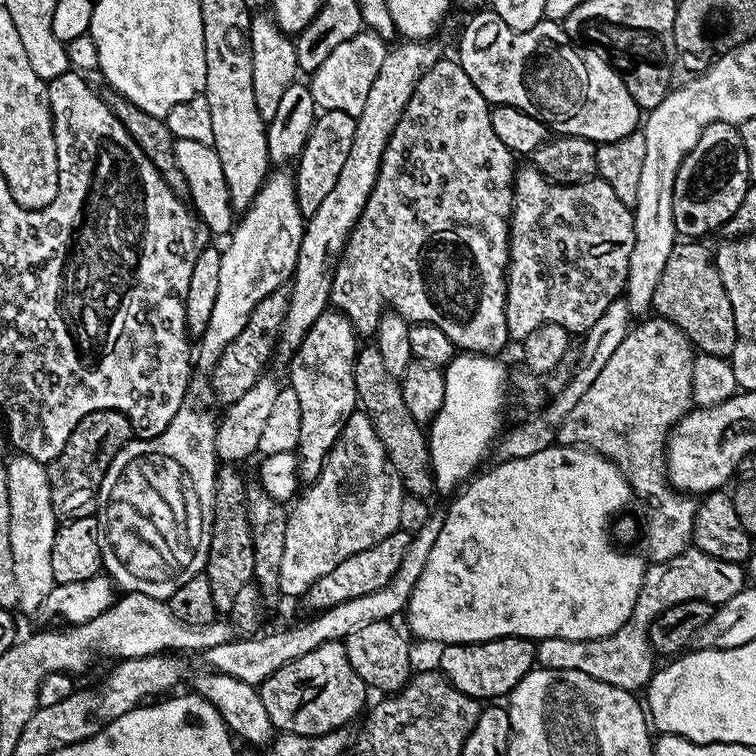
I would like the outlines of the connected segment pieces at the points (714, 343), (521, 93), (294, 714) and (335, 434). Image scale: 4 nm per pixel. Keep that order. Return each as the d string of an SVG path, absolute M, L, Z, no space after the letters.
M678 242L662 266L662 278L654 286L651 311L657 317L667 318L686 334L686 338L701 353L731 357L736 345L736 323L734 306L722 286L722 274L716 269L713 249L704 242Z
M480 10L469 16L472 17L460 36L458 62L462 70L466 70L466 78L478 86L489 105L514 106L538 118L549 129L557 128L557 133L581 136L594 141L597 146L618 142L637 131L642 120L642 109L634 102L634 98L630 98L630 90L626 90L626 82L622 82L619 72L599 51L588 46L577 46L569 40L557 21L543 19L530 30L519 32L506 26L506 22L502 22L502 18L498 18L498 14L491 10Z
M331 640L300 658L294 658L294 662L286 662L282 670L274 670L274 674L260 683L258 691L262 706L266 706L266 714L272 719L273 729L319 734L343 729L347 720L361 715L366 685L362 678L358 678L354 666L350 666L343 643Z
M329 310L306 330L298 350L292 356L288 368L287 383L298 394L298 406L302 409L302 430L298 430L299 479L310 485L318 478L334 442L348 425L348 419L357 411L354 366L358 351L358 333L343 312Z

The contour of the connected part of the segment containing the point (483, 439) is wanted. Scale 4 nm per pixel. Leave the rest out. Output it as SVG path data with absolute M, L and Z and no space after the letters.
M461 351L443 369L443 373L446 382L444 402L430 421L427 433L436 492L440 494L455 493L481 467L479 464L483 462L484 455L487 452L489 455L501 435L500 423L504 420L506 397L510 392L509 369L504 369L500 358L492 354Z

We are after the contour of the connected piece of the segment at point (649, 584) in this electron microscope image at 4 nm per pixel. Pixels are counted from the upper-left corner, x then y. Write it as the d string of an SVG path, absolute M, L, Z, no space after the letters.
M690 546L665 564L649 563L634 610L617 632L597 640L541 640L536 644L536 664L550 670L578 670L578 674L590 674L590 678L598 678L598 682L639 693L639 688L640 691L647 689L654 671L654 653L648 641L648 627L653 618L662 614L662 610L687 600L704 600L707 604L719 606L746 586L744 570L739 564L714 558L698 551L695 546Z

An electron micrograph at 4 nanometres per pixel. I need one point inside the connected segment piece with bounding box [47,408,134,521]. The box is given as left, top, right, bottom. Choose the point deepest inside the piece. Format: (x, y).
(76, 475)

